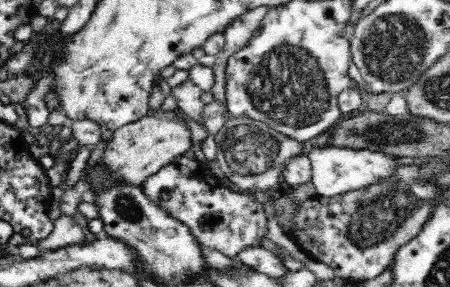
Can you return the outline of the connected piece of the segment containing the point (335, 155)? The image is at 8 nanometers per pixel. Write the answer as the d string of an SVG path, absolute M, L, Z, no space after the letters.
M333 144L323 148L313 148L306 156L311 162L311 182L315 187L317 195L322 197L332 197L338 194L344 196L350 190L366 187L370 182L374 182L378 176L388 174L394 166L398 165L394 158L380 152L340 148Z

